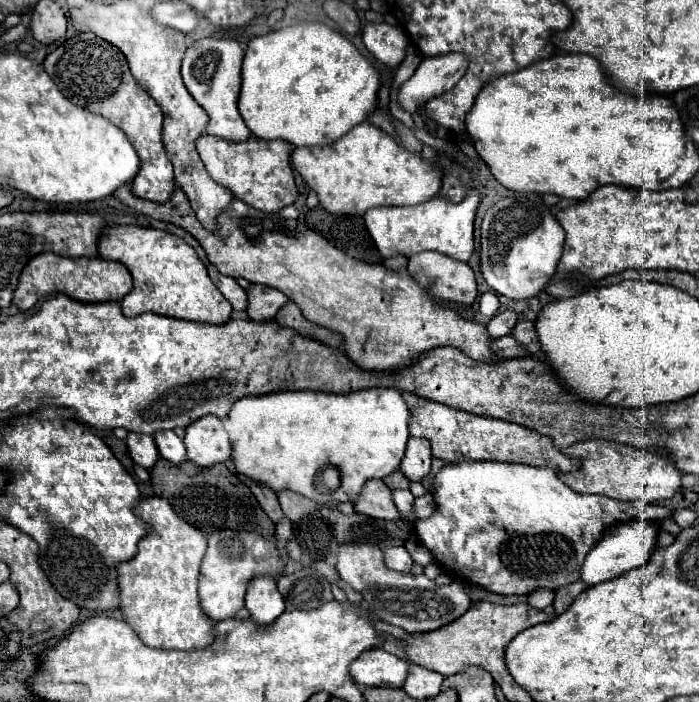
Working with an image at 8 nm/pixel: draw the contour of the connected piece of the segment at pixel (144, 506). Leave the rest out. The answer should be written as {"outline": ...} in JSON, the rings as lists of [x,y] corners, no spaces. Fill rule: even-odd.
{"outline":[[[144,498],[136,506],[138,518],[152,526],[152,532],[138,542],[138,554],[130,560],[120,564],[118,568],[118,588],[120,588],[120,612],[124,614],[126,622],[134,628],[134,632],[142,638],[146,646],[162,648],[162,650],[202,650],[214,642],[214,626],[216,622],[210,620],[198,598],[198,578],[200,578],[200,562],[208,548],[208,538],[186,520],[182,520],[168,504],[166,498]]]}

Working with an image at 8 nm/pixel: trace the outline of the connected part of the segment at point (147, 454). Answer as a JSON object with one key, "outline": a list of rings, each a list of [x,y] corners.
{"outline":[[[130,432],[128,438],[126,438],[126,444],[128,444],[128,450],[130,450],[130,456],[136,464],[144,466],[144,468],[152,468],[160,454],[158,454],[158,448],[156,448],[156,442],[154,442],[154,436],[150,434],[136,434],[136,432]]]}

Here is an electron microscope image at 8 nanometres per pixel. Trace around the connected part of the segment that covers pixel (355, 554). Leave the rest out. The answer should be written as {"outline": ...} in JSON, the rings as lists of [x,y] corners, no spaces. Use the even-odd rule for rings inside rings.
{"outline":[[[350,542],[338,544],[334,548],[336,572],[338,576],[350,584],[356,592],[362,594],[370,612],[376,620],[384,620],[388,624],[404,628],[408,634],[424,634],[434,632],[442,626],[448,626],[456,618],[460,618],[472,606],[470,596],[462,588],[462,584],[452,582],[448,586],[438,586],[434,580],[422,576],[402,574],[388,570],[382,560],[382,550],[376,544],[366,542]]]}

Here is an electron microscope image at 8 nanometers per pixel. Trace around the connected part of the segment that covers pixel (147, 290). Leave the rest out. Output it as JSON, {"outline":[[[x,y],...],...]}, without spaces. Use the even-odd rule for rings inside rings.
{"outline":[[[140,226],[106,228],[98,242],[98,254],[104,260],[122,262],[134,278],[134,290],[122,300],[126,316],[154,312],[206,324],[226,324],[232,316],[230,302],[216,290],[194,248],[174,234]]]}

